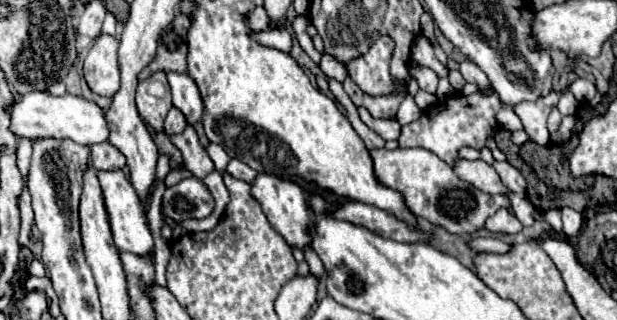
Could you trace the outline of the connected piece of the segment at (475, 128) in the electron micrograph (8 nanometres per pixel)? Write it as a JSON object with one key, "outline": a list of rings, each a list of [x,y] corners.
{"outline":[[[472,93],[468,97],[464,95],[454,95],[448,97],[436,107],[428,107],[422,117],[406,127],[402,127],[402,135],[398,139],[400,147],[422,147],[438,155],[442,161],[448,165],[454,165],[458,159],[458,149],[464,145],[470,145],[474,149],[482,149],[486,139],[496,133],[496,113],[502,109],[502,103],[496,93],[484,97],[480,93]]]}

